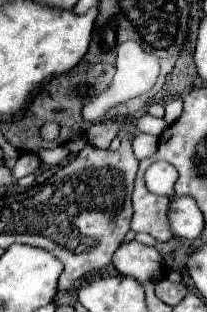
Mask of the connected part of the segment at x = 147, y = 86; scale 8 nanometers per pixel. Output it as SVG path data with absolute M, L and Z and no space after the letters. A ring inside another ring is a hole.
M123 42L123 46L119 46L119 56L117 56L117 62L115 62L115 78L113 82L109 84L107 90L103 90L95 100L91 100L85 108L83 108L83 118L89 120L89 122L95 122L99 120L109 108L121 104L121 102L127 102L131 98L137 98L145 92L149 92L159 76L159 62L153 54L145 52L137 42Z

